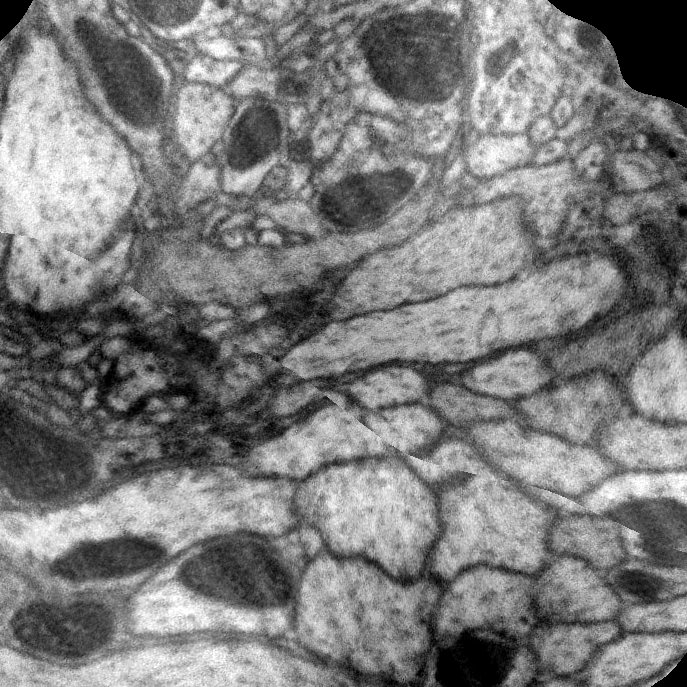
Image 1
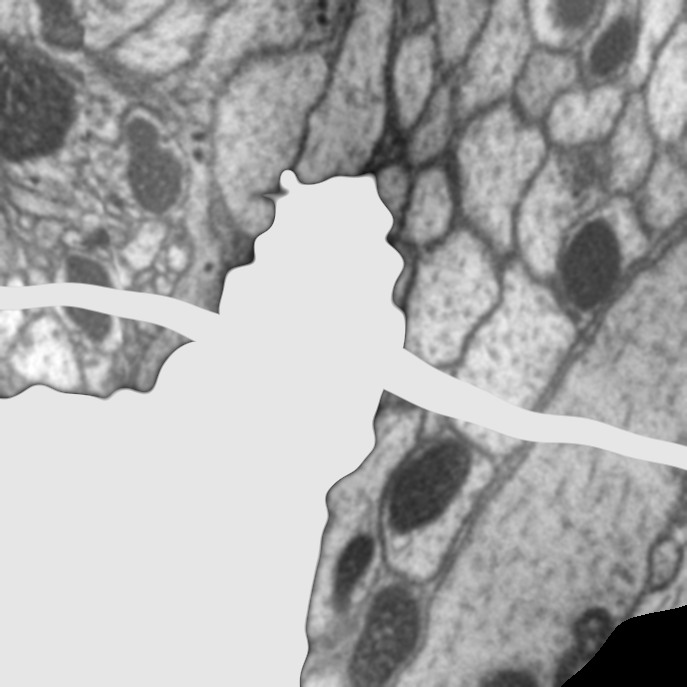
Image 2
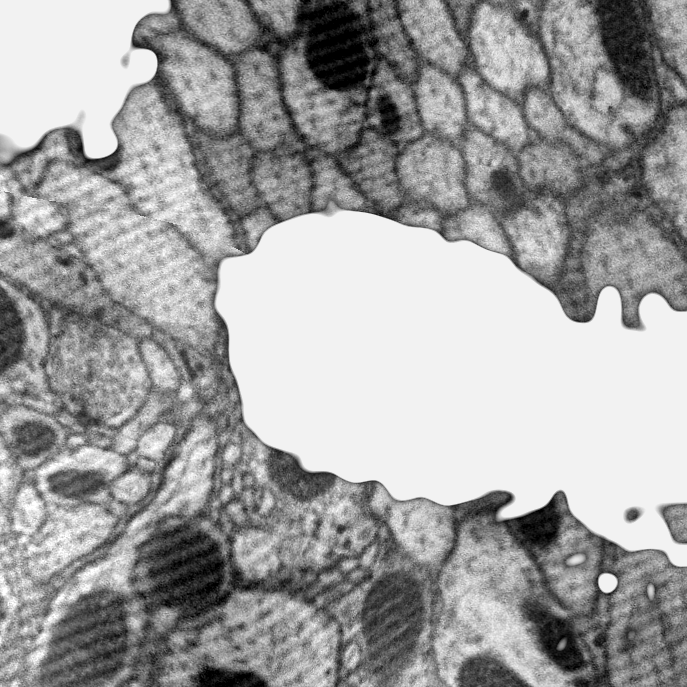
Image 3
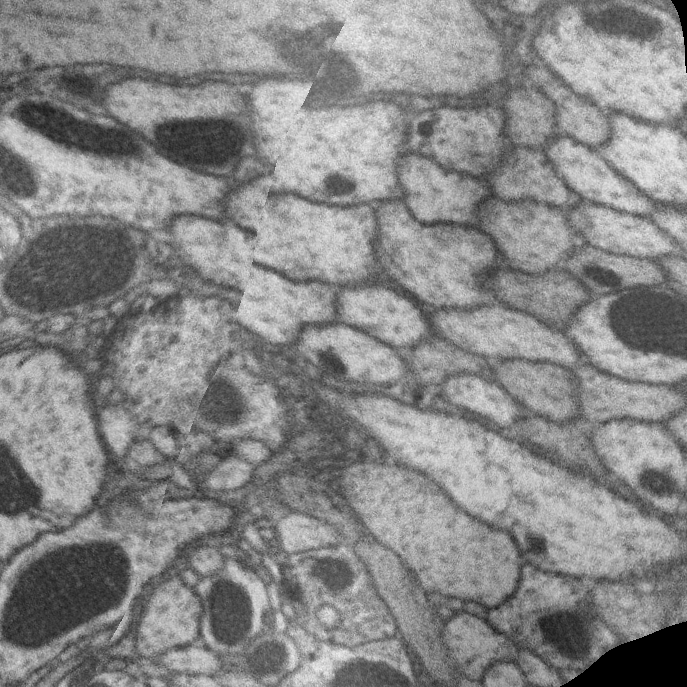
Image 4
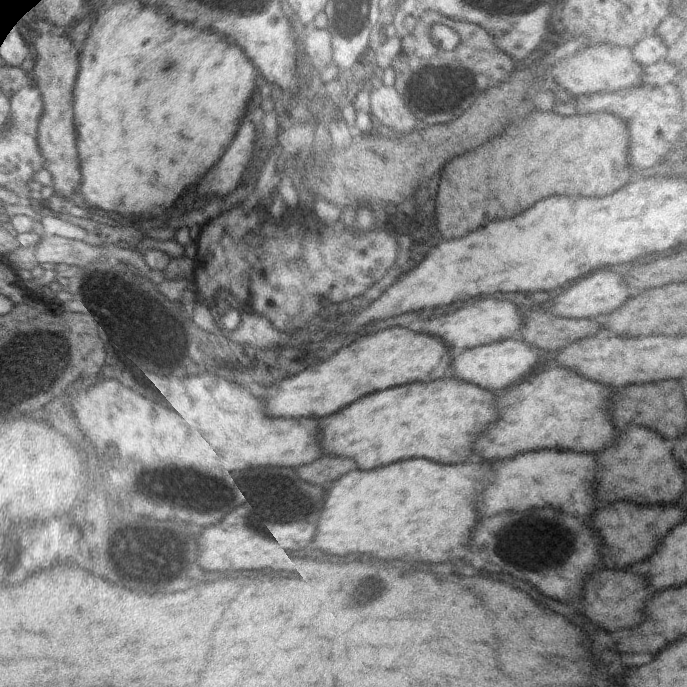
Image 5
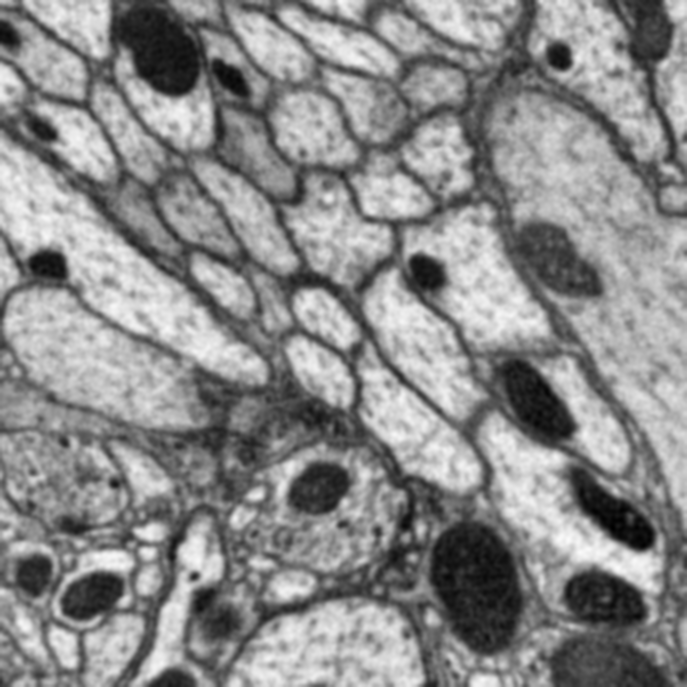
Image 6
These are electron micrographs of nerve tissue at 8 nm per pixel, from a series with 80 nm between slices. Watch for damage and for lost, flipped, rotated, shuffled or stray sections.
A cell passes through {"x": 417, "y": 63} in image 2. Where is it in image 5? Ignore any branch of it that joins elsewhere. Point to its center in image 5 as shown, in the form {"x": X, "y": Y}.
{"x": 597, "y": 296}

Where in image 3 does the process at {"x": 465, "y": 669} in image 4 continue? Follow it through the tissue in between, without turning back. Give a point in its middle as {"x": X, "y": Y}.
{"x": 36, "y": 213}

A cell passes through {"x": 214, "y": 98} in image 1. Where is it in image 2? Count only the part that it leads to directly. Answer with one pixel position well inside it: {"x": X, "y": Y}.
{"x": 42, "y": 352}

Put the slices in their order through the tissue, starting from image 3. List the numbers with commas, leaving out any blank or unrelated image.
3, 6, 4, 5, 1, 2

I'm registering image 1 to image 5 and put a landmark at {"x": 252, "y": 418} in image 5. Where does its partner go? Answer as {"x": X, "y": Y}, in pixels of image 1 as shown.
{"x": 203, "y": 493}

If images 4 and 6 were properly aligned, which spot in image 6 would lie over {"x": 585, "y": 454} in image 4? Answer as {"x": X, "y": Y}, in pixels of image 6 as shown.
{"x": 98, "y": 186}

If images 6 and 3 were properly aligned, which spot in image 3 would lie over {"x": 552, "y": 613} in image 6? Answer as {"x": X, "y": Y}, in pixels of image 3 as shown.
{"x": 442, "y": 683}

